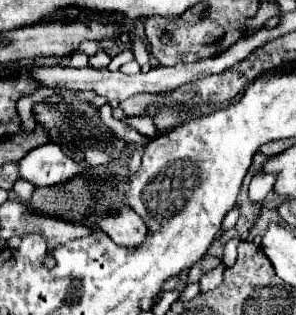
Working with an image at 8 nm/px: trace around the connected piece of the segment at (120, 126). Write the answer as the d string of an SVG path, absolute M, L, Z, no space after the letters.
M104 104L102 110L100 110L100 114L102 114L104 124L106 124L118 138L126 138L126 142L132 142L132 144L140 144L140 142L144 140L144 136L142 136L140 132L136 132L126 120L116 120L116 118L112 116L110 104Z

